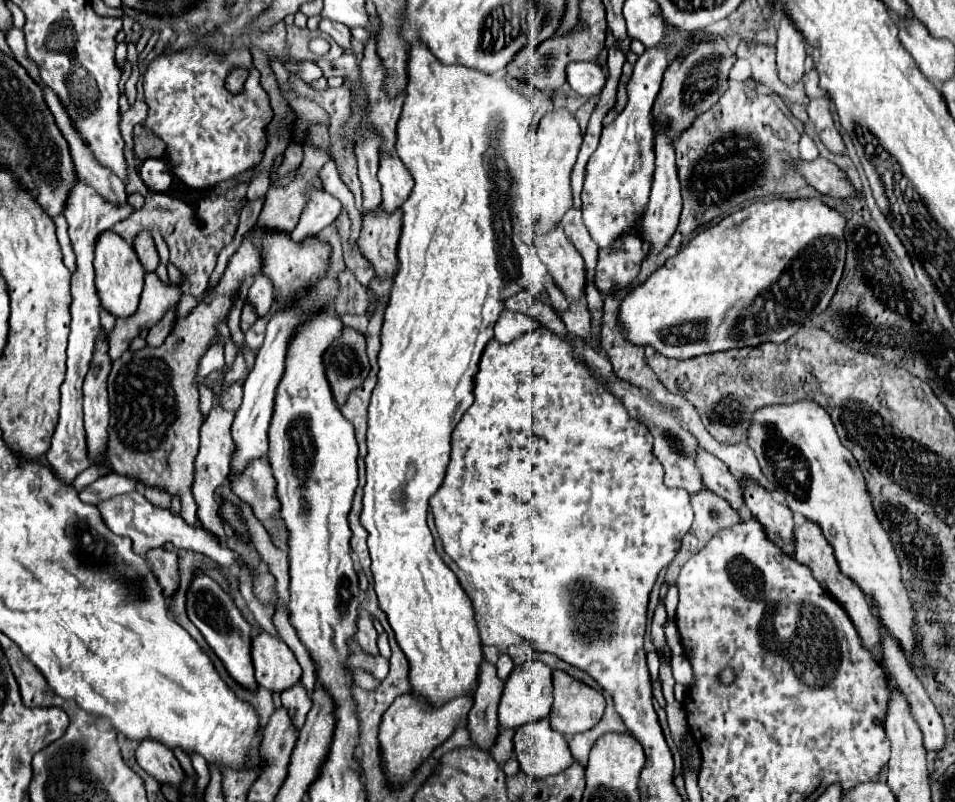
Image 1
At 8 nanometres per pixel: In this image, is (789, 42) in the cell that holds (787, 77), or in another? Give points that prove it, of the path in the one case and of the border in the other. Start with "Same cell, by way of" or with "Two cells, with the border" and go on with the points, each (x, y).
Same cell, by way of (797, 61)

